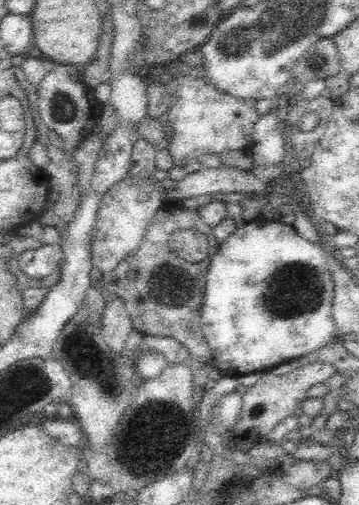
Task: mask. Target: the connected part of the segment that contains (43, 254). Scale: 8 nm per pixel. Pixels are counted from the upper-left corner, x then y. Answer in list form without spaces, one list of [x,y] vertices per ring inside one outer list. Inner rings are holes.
[[[43,244],[37,249],[21,253],[17,260],[19,268],[27,277],[42,280],[60,269],[62,249],[60,244]]]

